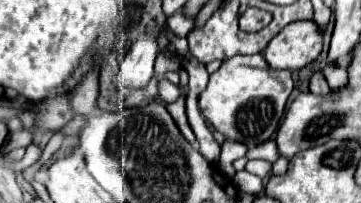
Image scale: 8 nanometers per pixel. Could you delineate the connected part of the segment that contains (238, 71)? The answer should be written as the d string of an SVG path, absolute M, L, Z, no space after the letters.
M262 54L232 56L210 76L208 88L200 94L198 104L204 118L224 136L246 144L248 148L270 140L284 116L288 96L292 94L292 76L288 70L270 70Z

